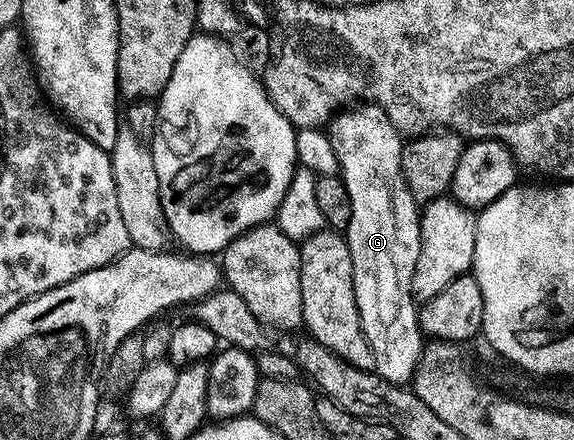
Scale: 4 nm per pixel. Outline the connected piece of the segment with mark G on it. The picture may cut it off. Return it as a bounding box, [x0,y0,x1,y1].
[329,105,425,386]

